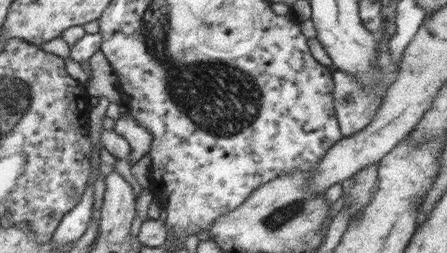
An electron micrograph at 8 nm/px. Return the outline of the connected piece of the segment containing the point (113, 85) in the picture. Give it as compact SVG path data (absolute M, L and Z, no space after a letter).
M95 52L88 58L88 63L91 73L91 79L87 80L90 96L103 96L108 102L120 102L123 94L104 54Z

